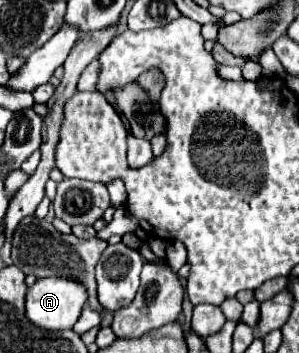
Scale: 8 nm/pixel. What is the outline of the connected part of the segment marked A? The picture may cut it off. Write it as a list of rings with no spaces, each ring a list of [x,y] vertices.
[[[53,276],[41,278],[27,290],[27,302],[25,302],[27,312],[25,312],[25,316],[39,330],[61,332],[61,330],[73,328],[73,324],[77,322],[77,318],[81,314],[85,300],[87,300],[87,292],[83,290],[83,286],[79,286],[79,282],[69,280],[69,278],[53,278]]]

